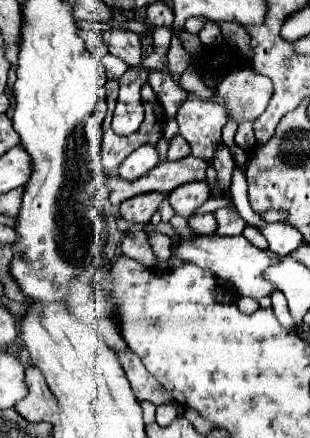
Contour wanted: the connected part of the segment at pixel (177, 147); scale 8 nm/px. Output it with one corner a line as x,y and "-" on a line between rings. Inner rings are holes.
178,134
170,140
170,148
168,148
168,160
180,160
190,156
190,144
186,144
186,140

